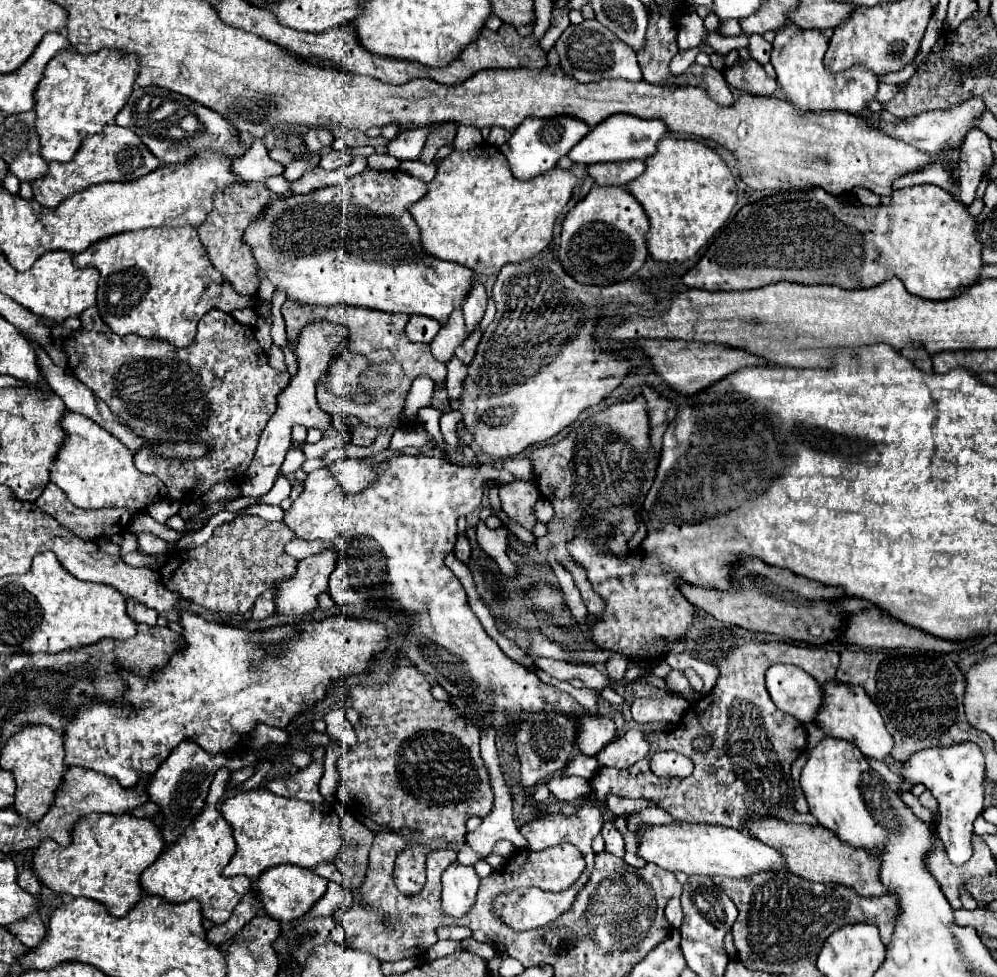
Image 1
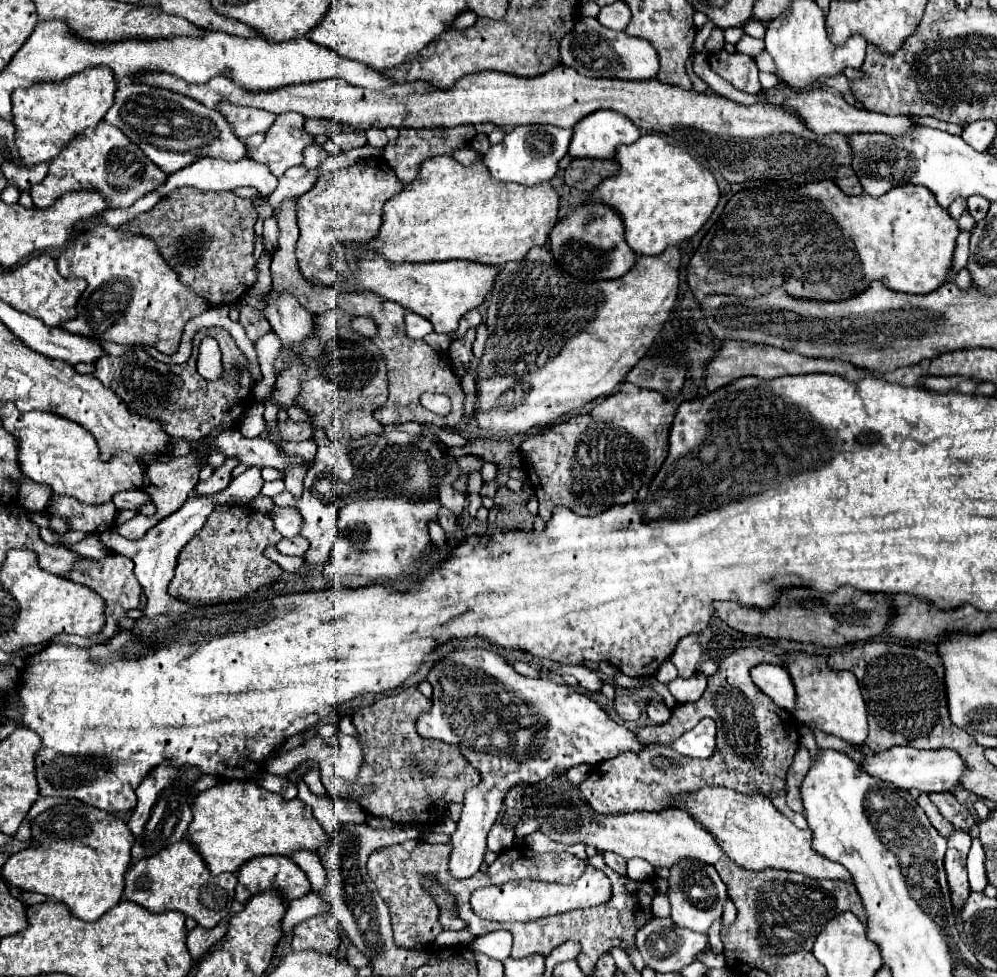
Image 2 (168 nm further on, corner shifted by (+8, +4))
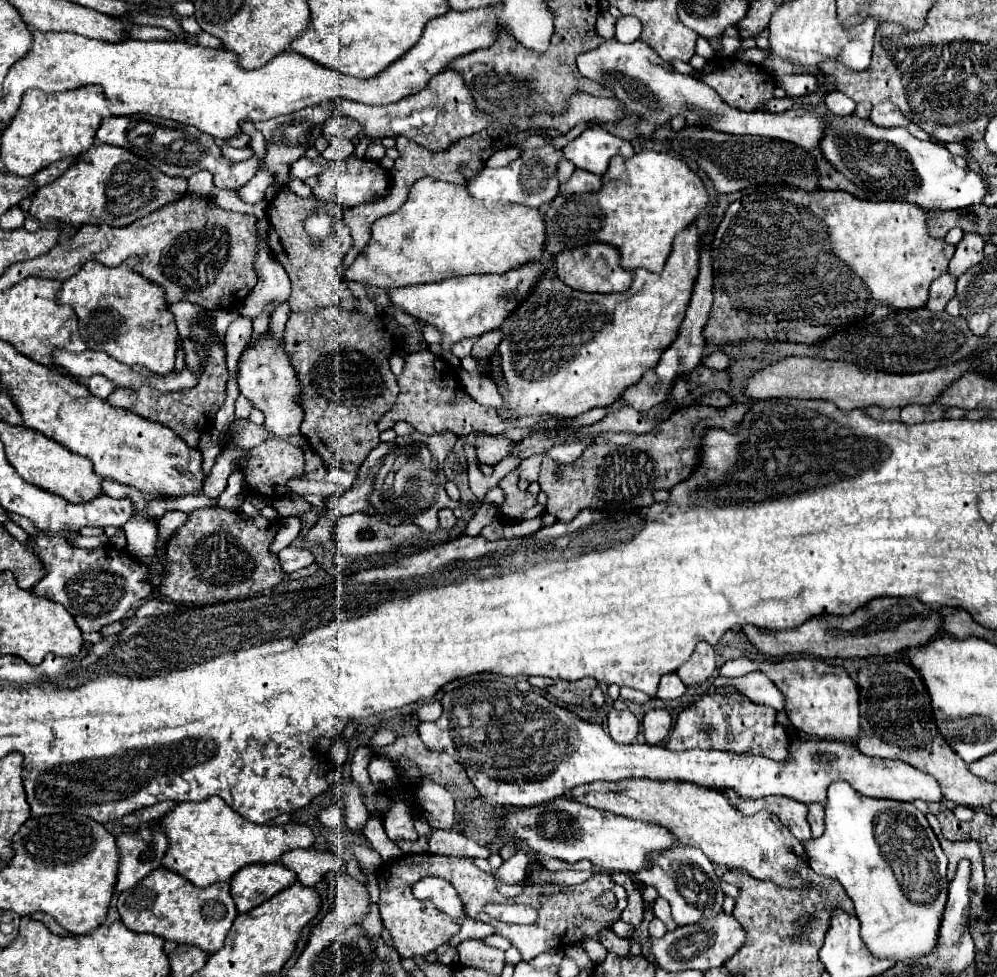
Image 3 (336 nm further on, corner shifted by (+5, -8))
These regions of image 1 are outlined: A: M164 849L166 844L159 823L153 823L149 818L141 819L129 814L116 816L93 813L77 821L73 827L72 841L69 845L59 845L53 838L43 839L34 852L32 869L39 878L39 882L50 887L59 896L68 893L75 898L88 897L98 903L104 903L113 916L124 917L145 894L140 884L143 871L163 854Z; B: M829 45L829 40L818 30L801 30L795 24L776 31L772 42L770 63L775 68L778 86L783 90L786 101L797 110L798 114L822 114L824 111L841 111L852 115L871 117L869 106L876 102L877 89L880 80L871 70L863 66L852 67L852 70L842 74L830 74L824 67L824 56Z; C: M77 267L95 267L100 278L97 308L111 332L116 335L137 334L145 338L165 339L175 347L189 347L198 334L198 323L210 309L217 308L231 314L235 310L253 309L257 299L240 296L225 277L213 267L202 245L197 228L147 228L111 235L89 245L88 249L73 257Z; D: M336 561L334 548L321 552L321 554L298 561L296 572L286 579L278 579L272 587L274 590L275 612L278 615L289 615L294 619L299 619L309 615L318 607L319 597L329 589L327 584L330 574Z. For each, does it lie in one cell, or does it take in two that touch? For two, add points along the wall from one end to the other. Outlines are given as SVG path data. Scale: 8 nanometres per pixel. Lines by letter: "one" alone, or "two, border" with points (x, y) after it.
A: one
B: one
C: one
D: one

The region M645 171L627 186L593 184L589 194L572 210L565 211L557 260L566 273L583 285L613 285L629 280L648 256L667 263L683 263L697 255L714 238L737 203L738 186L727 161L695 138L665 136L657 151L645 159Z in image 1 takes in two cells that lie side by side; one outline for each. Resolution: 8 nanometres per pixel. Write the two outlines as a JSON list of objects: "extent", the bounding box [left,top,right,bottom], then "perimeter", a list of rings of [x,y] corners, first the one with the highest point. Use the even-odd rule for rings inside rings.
[{"extent":[627,136,738,263],"perimeter":[[[665,136],[657,151],[645,159],[645,171],[627,189],[641,203],[650,227],[648,254],[658,261],[683,263],[697,255],[714,238],[737,203],[738,186],[727,161],[695,138]]]},{"extent":[557,184,649,285],"perimeter":[[[593,184],[589,194],[578,202],[572,210],[565,211],[562,222],[561,241],[558,246],[557,260],[566,273],[583,285],[613,285],[629,280],[642,267],[648,258],[646,235],[649,232],[649,219],[641,203],[629,192],[627,186]]]}]

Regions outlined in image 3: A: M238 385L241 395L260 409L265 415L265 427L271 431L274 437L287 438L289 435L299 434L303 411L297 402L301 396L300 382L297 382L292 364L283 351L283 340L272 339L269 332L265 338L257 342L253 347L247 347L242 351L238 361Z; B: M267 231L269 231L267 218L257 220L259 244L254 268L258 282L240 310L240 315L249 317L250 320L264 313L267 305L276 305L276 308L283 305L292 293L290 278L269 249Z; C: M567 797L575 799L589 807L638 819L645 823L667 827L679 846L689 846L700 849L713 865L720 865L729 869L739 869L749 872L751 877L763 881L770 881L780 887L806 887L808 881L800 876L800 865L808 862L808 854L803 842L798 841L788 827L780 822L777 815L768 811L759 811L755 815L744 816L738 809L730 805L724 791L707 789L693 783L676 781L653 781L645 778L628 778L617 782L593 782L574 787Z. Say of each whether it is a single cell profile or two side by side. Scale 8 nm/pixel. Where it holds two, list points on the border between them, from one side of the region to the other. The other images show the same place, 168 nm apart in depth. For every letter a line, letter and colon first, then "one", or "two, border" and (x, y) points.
A: one
B: one
C: one

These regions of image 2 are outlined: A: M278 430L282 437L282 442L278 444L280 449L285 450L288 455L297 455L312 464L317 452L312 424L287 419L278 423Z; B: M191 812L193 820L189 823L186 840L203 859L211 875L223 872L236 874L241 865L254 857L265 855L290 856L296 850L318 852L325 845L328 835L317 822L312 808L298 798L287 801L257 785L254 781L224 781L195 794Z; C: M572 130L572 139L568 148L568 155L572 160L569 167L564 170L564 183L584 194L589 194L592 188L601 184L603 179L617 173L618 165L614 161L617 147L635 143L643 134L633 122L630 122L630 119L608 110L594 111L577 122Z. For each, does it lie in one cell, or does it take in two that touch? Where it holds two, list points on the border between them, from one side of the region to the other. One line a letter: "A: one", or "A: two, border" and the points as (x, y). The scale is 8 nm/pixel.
A: two, border (312, 439), (298, 441), (282, 440)
B: one
C: two, border (572, 158), (590, 157), (613, 160)

